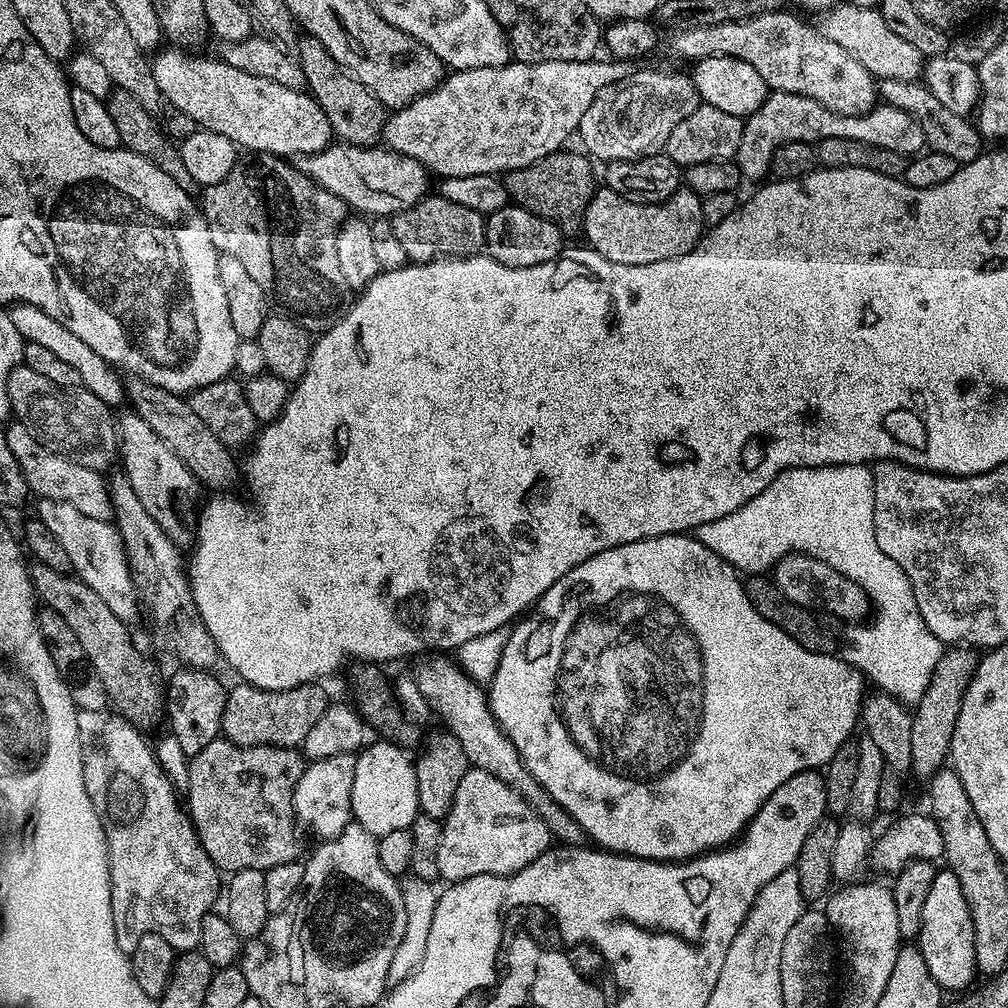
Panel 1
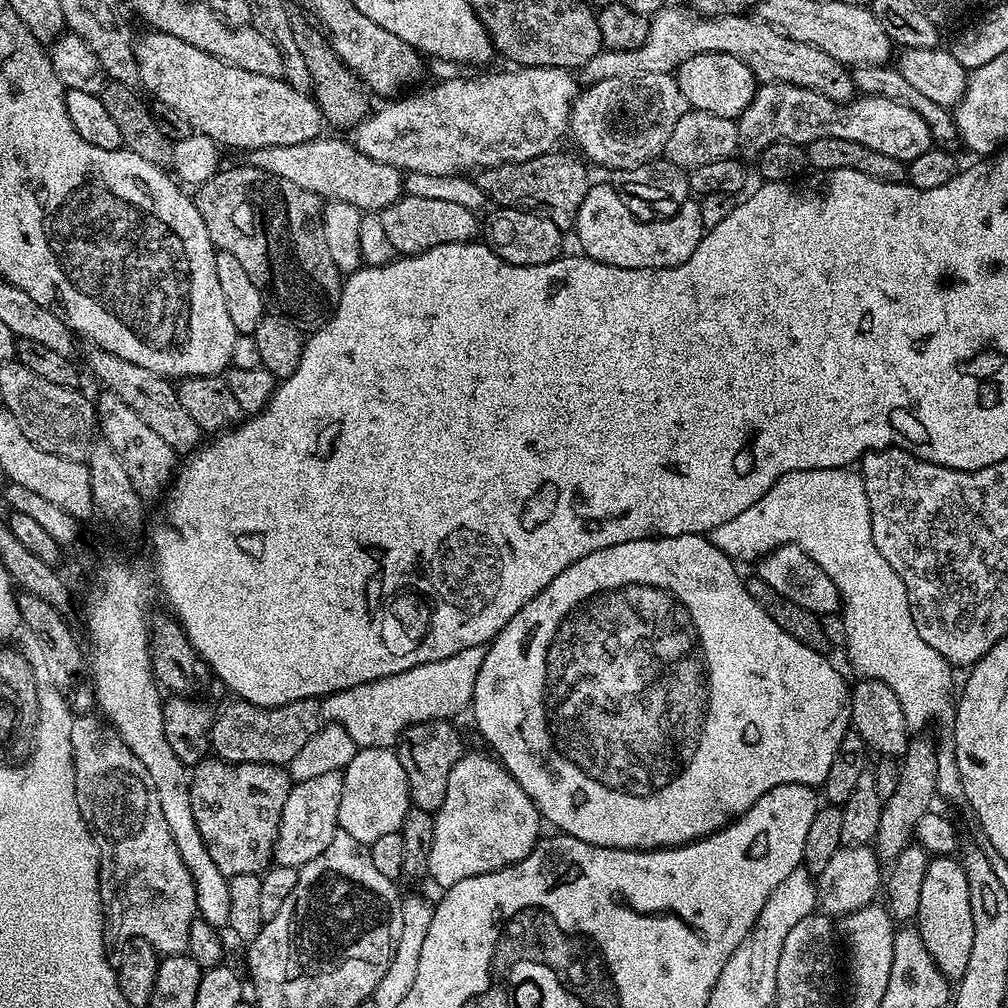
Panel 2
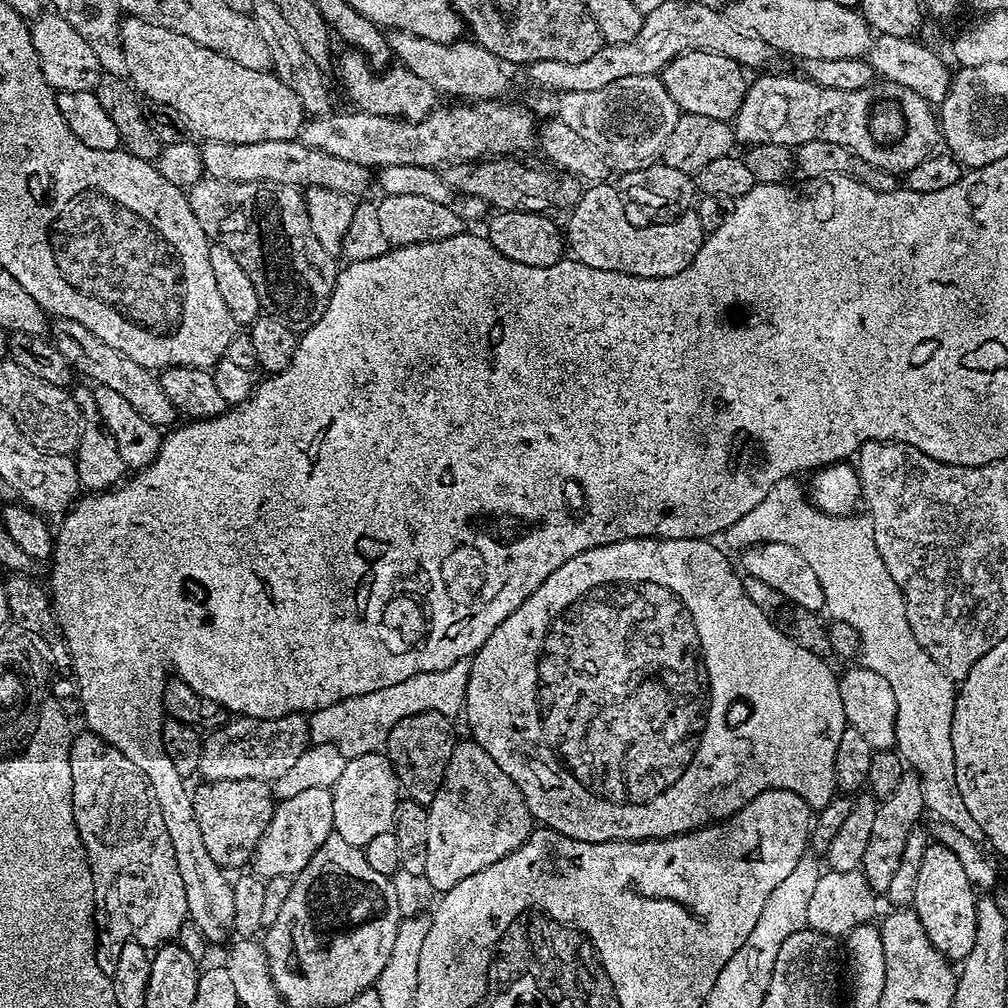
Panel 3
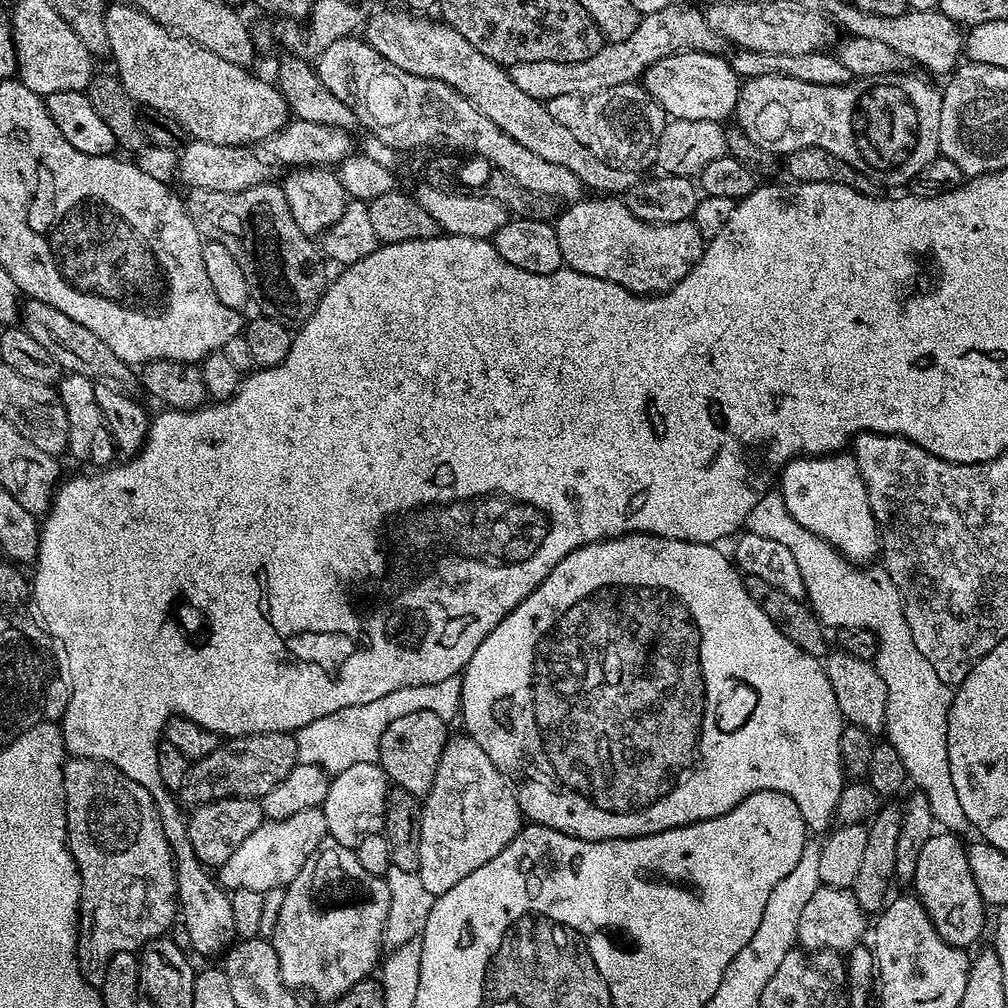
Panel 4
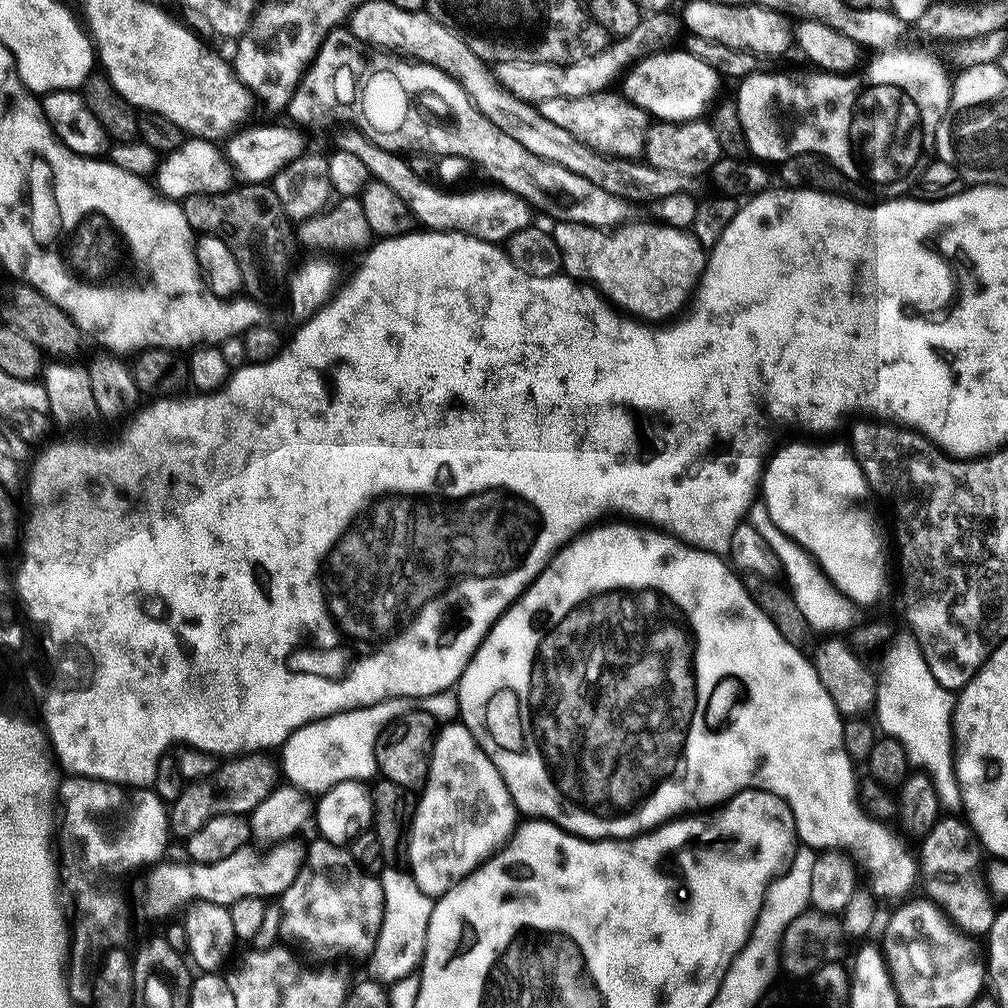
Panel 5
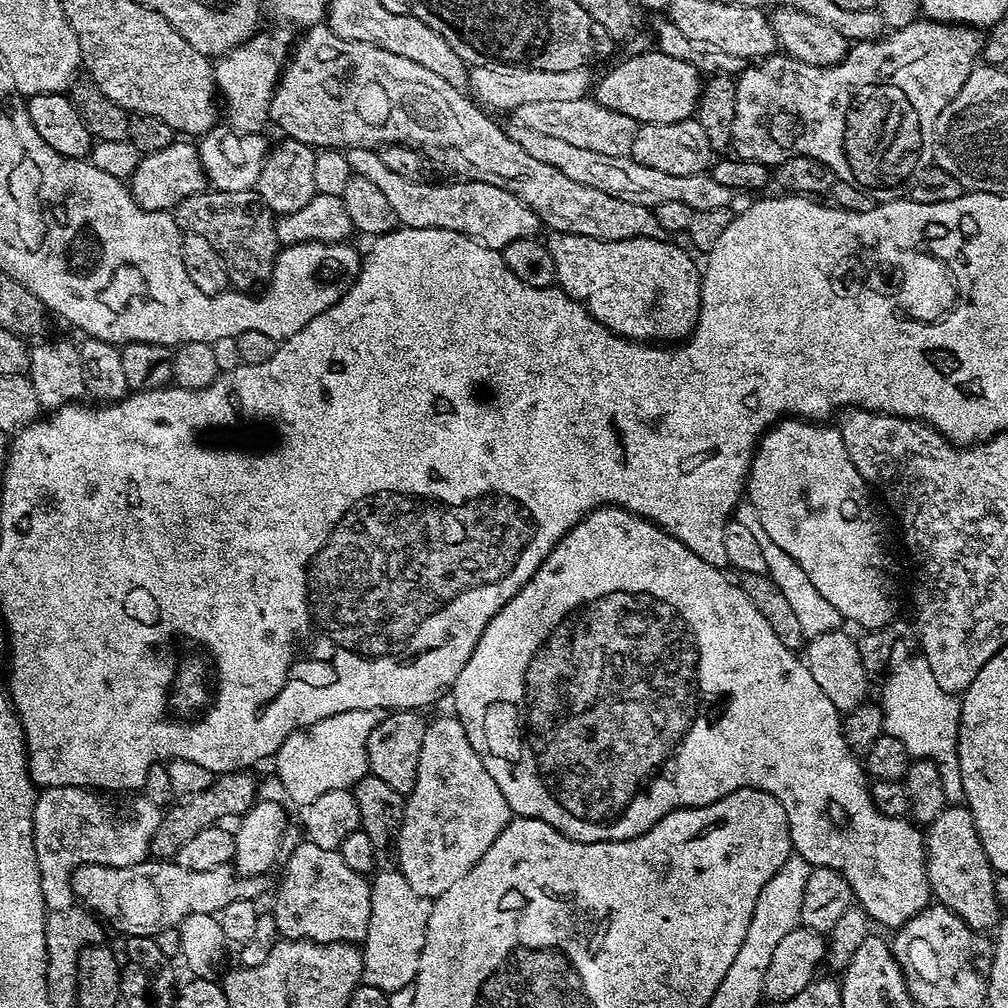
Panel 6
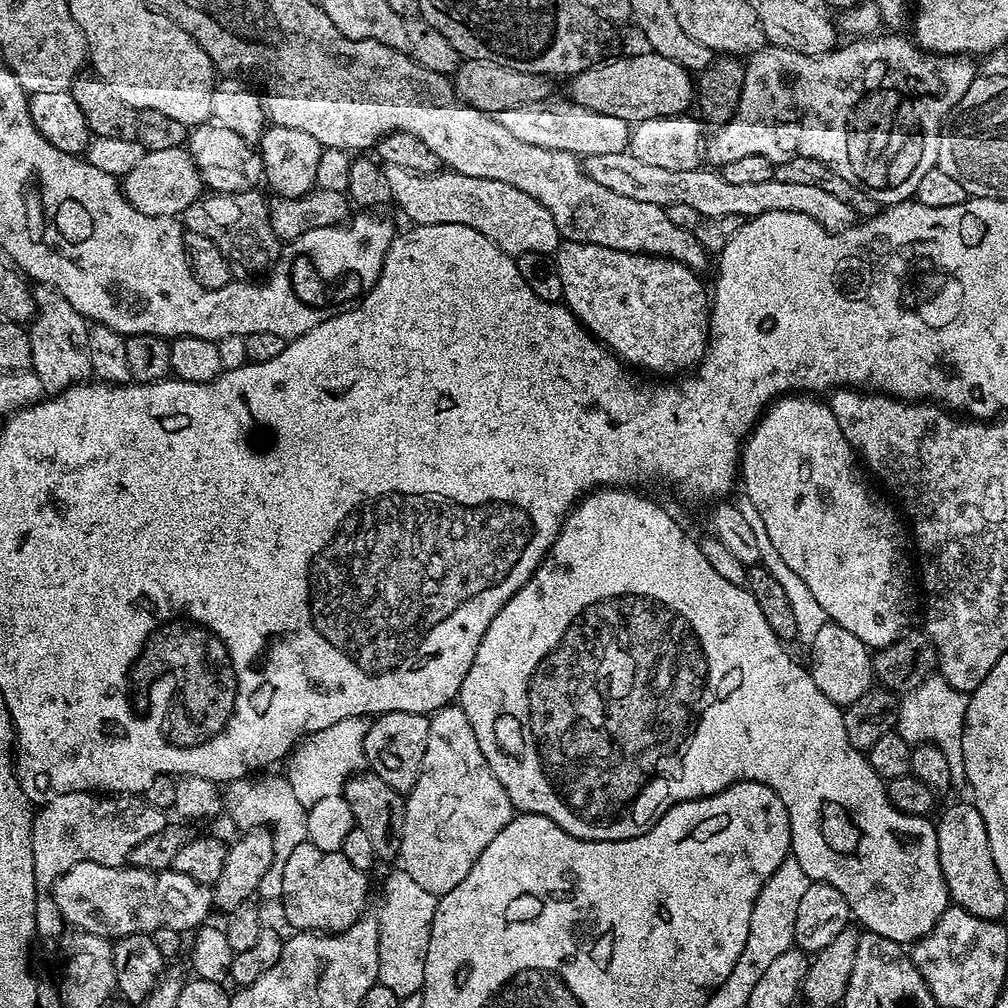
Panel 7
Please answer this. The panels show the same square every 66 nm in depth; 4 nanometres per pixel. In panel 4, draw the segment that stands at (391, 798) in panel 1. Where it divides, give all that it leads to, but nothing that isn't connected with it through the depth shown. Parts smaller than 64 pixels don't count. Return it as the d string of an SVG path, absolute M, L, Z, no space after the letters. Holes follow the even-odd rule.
M367 760L335 773L331 777L328 791L324 794L322 807L327 835L342 846L355 849L364 836L381 831L384 827L384 815L388 809L390 781L379 763Z

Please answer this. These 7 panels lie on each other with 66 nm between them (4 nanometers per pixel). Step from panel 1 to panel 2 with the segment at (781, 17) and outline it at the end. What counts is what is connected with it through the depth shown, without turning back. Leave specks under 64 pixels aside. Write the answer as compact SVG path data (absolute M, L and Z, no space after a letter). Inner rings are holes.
M665 6L648 22L646 42L638 50L610 50L604 48L584 68L578 76L585 85L597 84L606 78L641 76L642 74L672 74L682 62L698 54L717 52L730 54L738 62L746 62L756 75L757 81L766 84L793 84L821 92L826 98L843 104L854 96L852 73L830 54L818 50L779 32L774 26L759 18L743 16L700 16L691 7L671 8Z

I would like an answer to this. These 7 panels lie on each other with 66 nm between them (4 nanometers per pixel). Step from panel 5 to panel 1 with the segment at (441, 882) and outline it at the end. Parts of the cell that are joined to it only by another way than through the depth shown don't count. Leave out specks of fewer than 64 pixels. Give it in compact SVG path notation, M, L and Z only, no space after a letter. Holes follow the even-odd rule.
M469 767L458 782L454 802L442 821L442 842L438 842L439 879L444 882L465 880L471 876L512 876L530 866L550 847L550 833L542 818L506 782Z

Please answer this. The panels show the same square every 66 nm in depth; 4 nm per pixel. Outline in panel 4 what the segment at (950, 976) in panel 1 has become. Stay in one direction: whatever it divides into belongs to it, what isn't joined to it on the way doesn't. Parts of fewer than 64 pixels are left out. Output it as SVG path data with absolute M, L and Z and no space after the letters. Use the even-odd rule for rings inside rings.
M937 831L928 841L926 846L922 846L922 854L918 854L918 866L914 870L911 883L916 884L914 889L920 904L923 906L934 930L952 948L971 949L971 944L984 932L984 911L986 905L980 896L980 888L974 882L974 874L970 874L970 862L965 845L949 831Z

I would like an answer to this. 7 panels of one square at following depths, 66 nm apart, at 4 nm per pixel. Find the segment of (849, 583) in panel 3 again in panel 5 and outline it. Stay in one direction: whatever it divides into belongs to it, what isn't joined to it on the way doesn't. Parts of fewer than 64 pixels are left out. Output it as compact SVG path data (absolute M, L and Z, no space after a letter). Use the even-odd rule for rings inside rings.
M763 502L753 503L752 507L748 509L747 519L758 530L758 534L762 534L764 541L772 547L774 554L780 560L783 571L785 573L789 572L792 576L796 576L795 595L804 598L804 595L808 592L808 604L806 600L804 617L806 618L809 629L813 633L826 632L822 634L835 633L835 628L844 628L843 630L851 629L858 620L858 617L856 617L856 611L858 611L857 605L849 600L829 580L827 574L824 573L823 569L812 559L811 554L802 545L791 540L774 524ZM897 631L884 649L878 668L875 723L883 735L893 736L904 747L909 765L928 776L940 799L941 809L948 814L959 813L962 808L952 743L953 703L953 693L930 674L930 666L911 632Z

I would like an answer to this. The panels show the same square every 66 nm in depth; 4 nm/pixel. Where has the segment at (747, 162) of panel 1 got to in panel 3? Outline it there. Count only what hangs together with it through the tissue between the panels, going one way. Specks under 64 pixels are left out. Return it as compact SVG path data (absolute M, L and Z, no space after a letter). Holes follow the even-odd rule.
M796 76L753 79L736 115L734 131L735 139L744 146L799 146L811 140L838 142L866 158L866 162L897 174L914 170L922 158L932 155L941 139L933 105L914 94L914 90L887 82L876 82L860 90L834 90Z

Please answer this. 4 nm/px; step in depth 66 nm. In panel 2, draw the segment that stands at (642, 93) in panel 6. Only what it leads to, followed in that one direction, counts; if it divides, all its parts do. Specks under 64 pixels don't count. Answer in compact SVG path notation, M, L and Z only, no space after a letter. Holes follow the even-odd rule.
M717 52L698 54L682 62L674 75L682 94L693 109L732 120L739 118L746 106L750 106L758 87L756 75L752 73L750 66L746 66L746 62L738 62L738 58L730 58L730 54Z

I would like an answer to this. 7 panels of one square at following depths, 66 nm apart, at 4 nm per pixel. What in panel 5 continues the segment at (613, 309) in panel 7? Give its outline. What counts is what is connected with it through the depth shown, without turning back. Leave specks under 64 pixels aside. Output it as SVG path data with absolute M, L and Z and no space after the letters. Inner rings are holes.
M570 220L559 221L551 229L554 242L560 251L560 267L577 282L587 282L603 294L613 305L635 317L644 320L661 320L673 317L680 306L692 294L696 281L704 272L706 259L705 245L696 241L691 231L671 228L669 224L628 224L619 226L596 227L593 224L576 223Z

